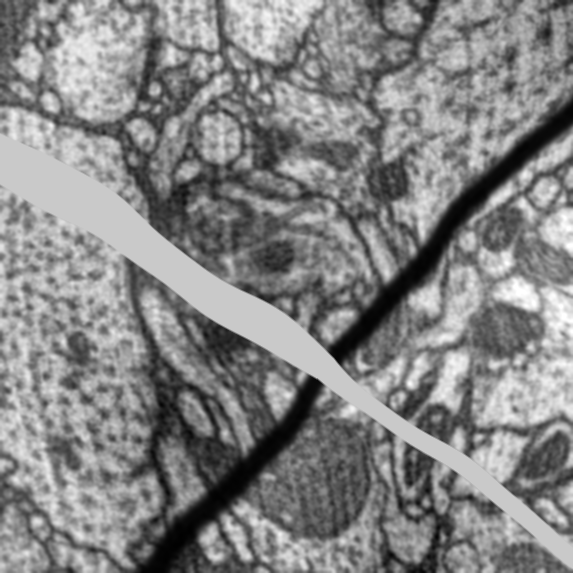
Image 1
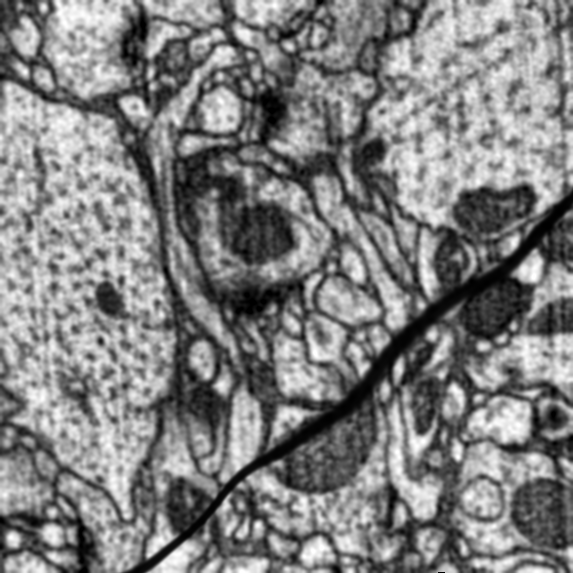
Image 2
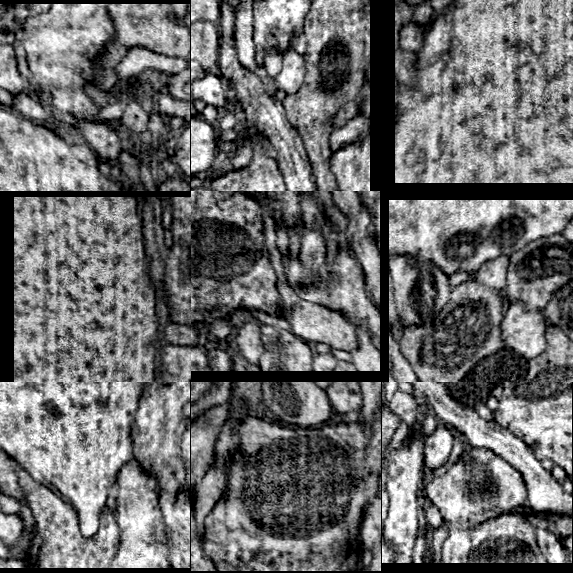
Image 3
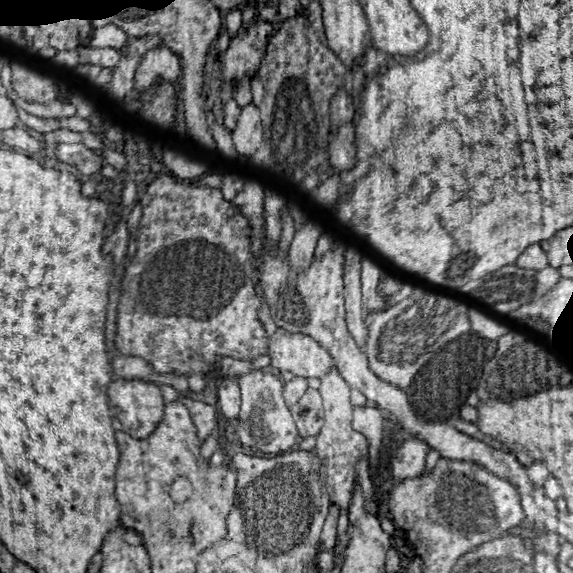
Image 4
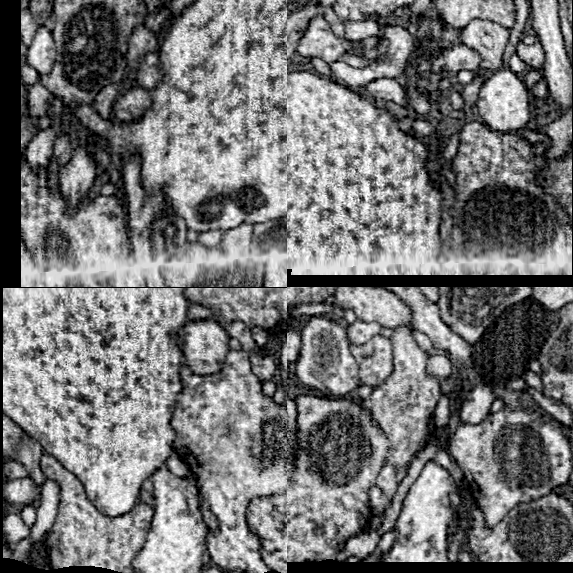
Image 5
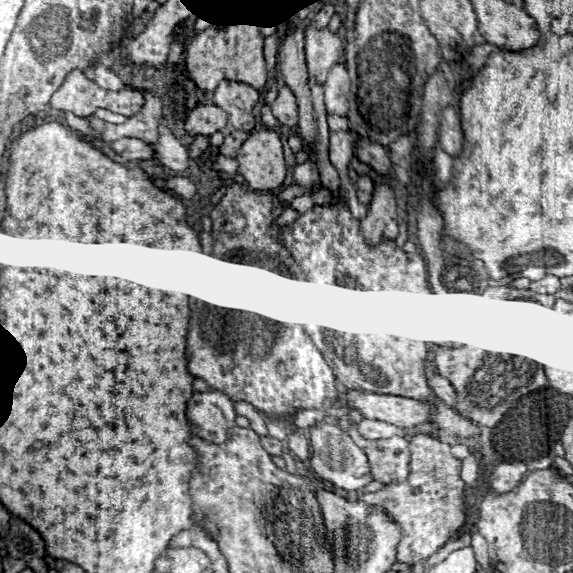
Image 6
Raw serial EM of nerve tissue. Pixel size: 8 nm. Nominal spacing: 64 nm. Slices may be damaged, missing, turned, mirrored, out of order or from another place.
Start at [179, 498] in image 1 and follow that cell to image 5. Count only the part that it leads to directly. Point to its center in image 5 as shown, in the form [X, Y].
[172, 555]

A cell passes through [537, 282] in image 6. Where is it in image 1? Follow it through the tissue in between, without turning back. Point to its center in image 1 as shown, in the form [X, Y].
[466, 243]

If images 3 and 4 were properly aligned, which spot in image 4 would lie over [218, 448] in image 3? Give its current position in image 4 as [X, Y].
[206, 487]

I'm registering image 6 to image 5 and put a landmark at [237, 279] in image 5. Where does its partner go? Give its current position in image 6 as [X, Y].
[516, 363]

